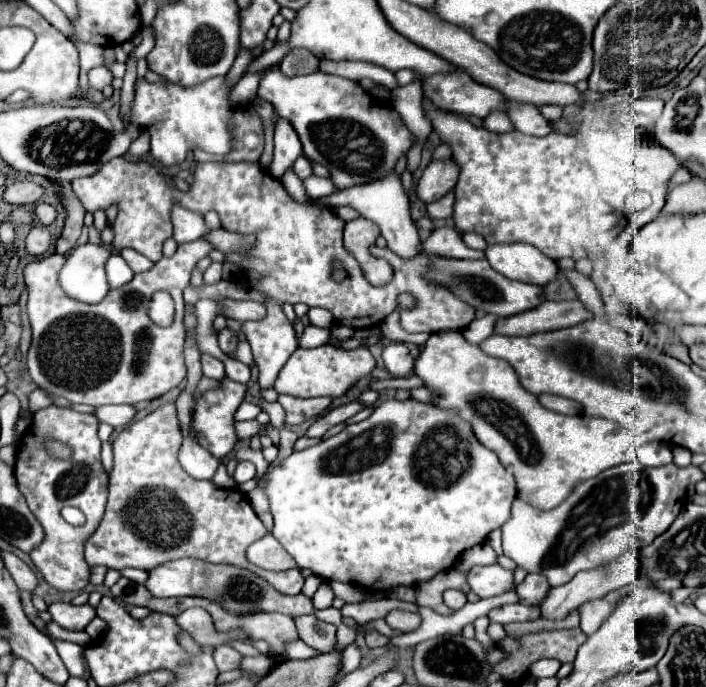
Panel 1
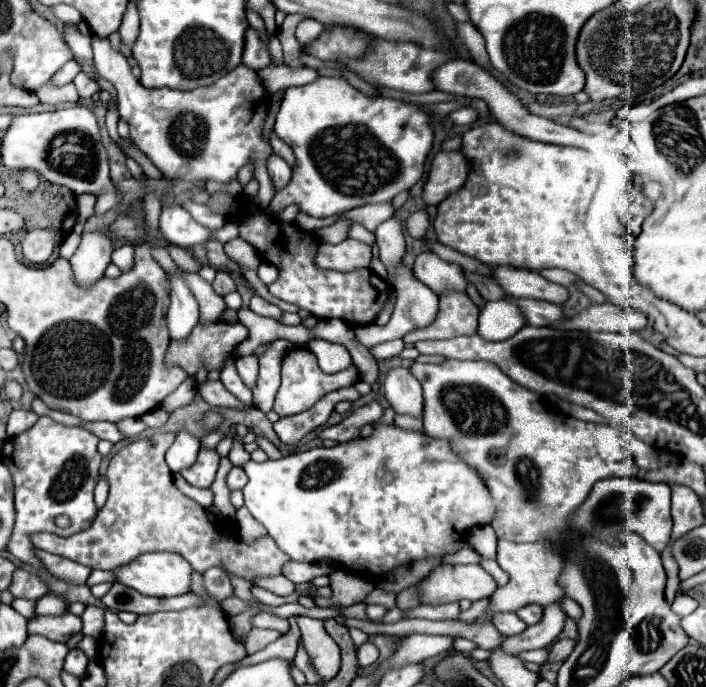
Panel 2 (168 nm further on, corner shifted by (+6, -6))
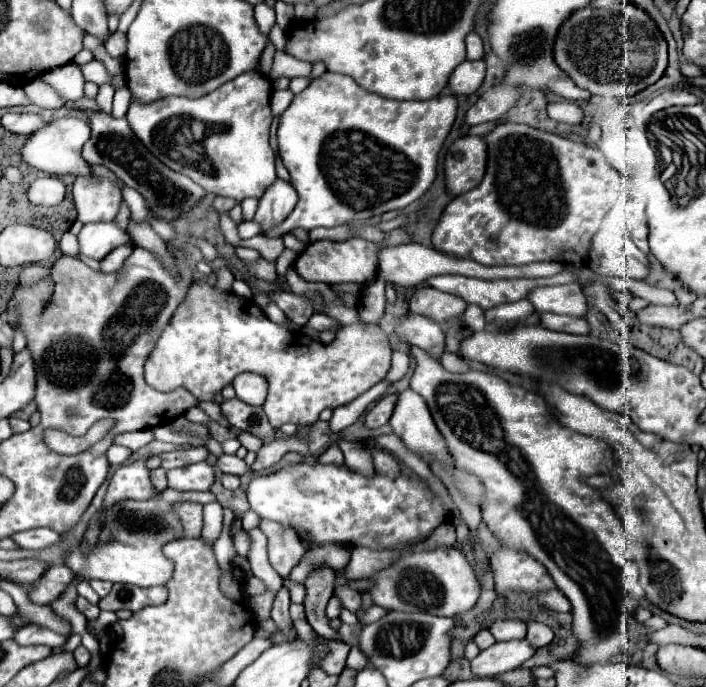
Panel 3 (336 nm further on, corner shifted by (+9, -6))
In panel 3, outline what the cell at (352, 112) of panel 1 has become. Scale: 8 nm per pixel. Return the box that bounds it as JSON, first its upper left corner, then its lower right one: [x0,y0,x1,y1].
[265,72,457,238]

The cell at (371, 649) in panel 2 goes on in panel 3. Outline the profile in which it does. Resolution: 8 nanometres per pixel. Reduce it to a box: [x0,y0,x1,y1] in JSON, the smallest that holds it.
[347,646,367,670]

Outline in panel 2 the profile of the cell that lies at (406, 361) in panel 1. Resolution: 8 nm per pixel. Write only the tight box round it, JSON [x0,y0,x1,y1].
[384,368,422,418]

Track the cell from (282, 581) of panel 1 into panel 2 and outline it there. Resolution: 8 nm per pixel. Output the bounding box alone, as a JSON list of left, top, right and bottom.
[30,432,288,580]

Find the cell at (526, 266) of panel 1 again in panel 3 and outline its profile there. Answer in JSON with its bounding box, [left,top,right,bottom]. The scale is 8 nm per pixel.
[527,282,587,316]

